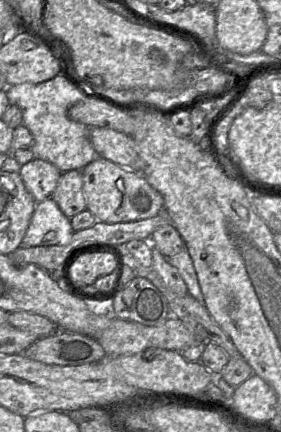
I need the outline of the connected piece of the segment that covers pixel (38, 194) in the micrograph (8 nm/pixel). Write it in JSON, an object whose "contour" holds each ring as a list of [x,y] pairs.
{"contour":[[[32,159],[22,165],[19,171],[26,190],[36,203],[51,197],[61,174],[57,167],[41,159]]]}

